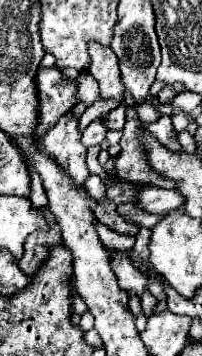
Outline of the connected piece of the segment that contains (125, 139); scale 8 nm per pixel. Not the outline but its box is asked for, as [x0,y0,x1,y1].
[116,105,174,189]

